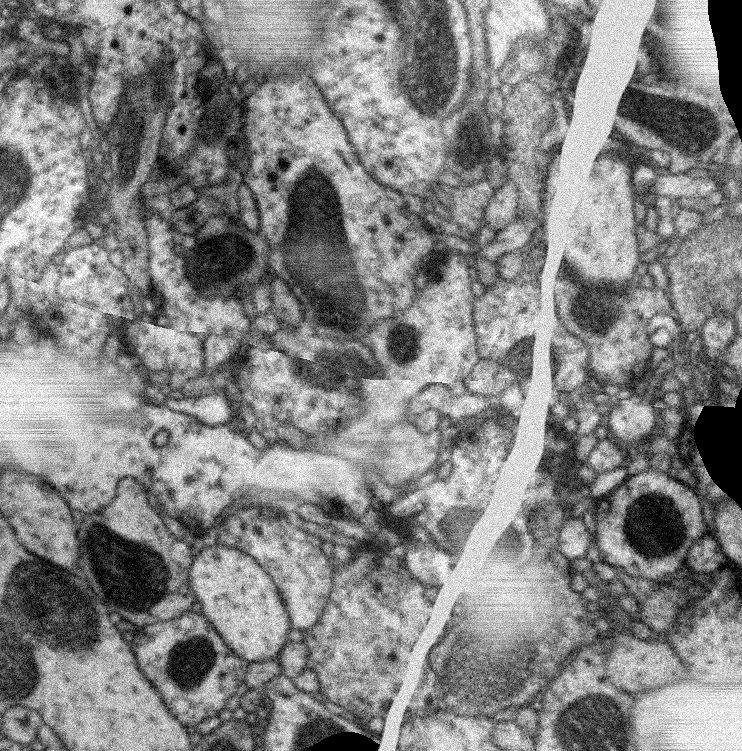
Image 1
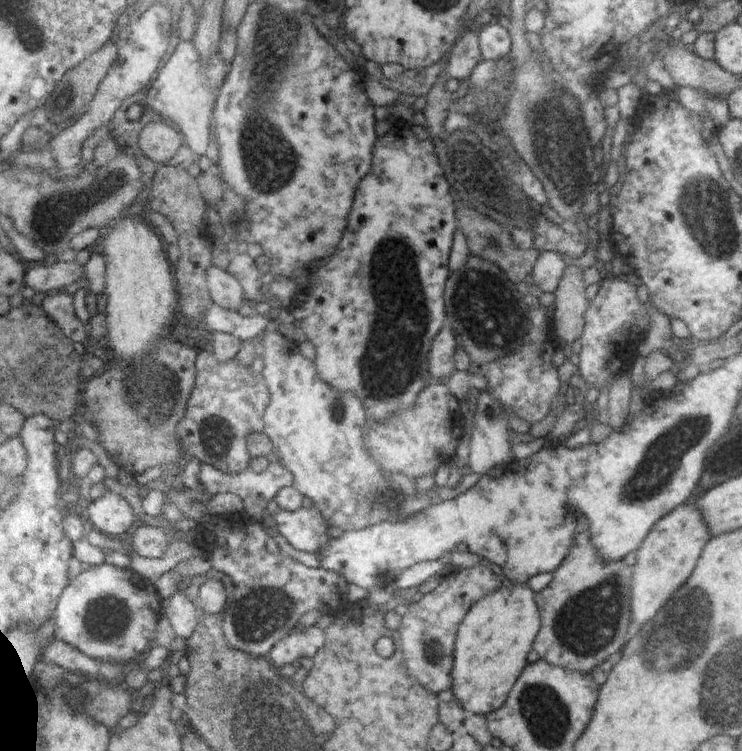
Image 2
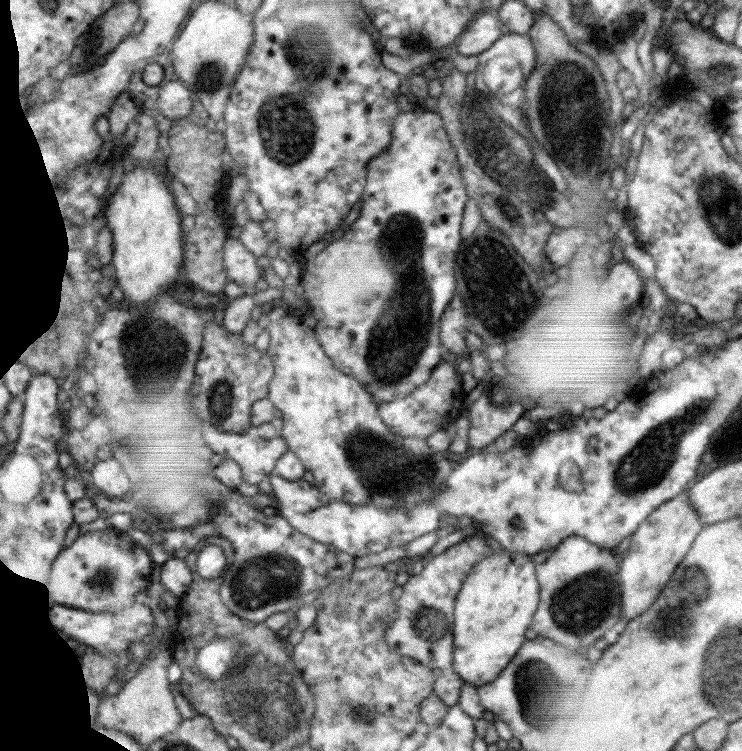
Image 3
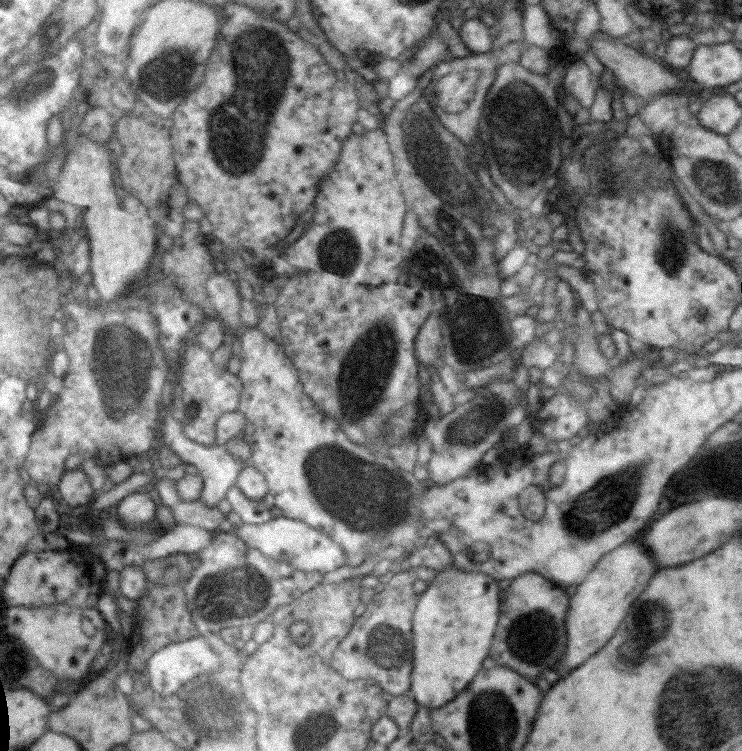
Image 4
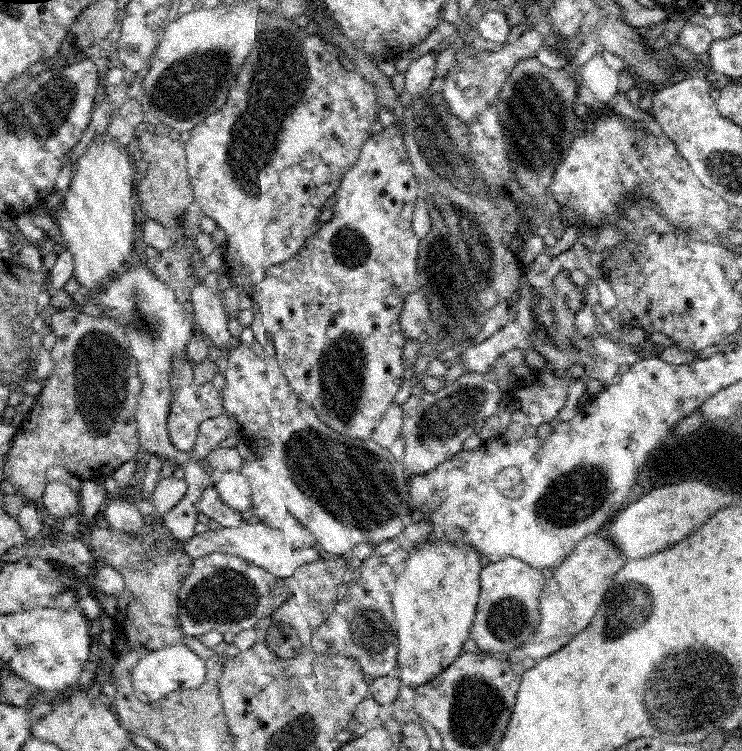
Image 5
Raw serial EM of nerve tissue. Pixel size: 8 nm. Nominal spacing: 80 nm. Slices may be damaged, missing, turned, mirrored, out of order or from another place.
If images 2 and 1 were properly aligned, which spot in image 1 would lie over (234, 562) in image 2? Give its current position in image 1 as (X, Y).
(490, 476)

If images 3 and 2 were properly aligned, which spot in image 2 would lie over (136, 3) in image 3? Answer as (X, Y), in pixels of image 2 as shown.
(114, 41)

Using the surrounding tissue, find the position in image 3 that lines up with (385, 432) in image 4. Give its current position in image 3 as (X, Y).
(416, 409)

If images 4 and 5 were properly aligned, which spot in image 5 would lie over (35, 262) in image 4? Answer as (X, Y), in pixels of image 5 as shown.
(18, 269)

